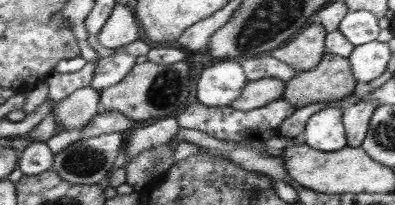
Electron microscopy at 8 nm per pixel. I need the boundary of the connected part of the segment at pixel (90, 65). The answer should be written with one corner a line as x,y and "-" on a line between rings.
91,60
78,72
61,73
55,70
50,73
45,81
49,87
48,99
52,100
53,107
56,107
56,103
70,96
78,88
89,86
92,82
94,68
95,64

